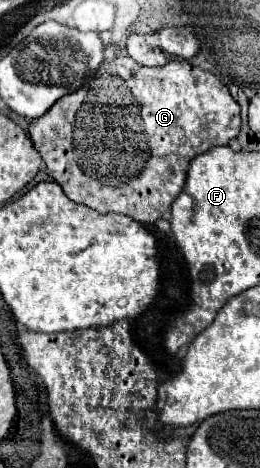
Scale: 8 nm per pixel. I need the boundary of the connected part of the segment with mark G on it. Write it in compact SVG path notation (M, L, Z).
M119 54L115 58L105 60L97 68L95 76L85 86L81 86L81 90L77 90L77 92L73 92L73 94L69 94L65 98L59 98L59 102L53 104L53 110L49 110L45 116L33 120L31 126L29 126L29 134L31 134L31 140L33 140L35 148L43 156L43 162L47 166L47 174L55 182L61 184L63 192L73 202L85 204L89 208L97 208L103 214L115 212L115 214L125 214L125 216L129 216L129 218L133 218L137 222L143 222L143 224L153 224L153 222L157 222L161 218L161 214L171 206L171 202L183 190L189 160L199 156L199 154L203 154L205 150L209 150L213 146L227 146L227 142L239 134L239 126L241 126L241 116L239 116L237 100L229 94L229 88L217 76L213 76L211 72L207 72L207 80L203 80L203 78L197 78L193 64L183 62L183 60L169 60L165 66L153 66L151 68L151 66L141 66L141 64L133 62L125 54Z

